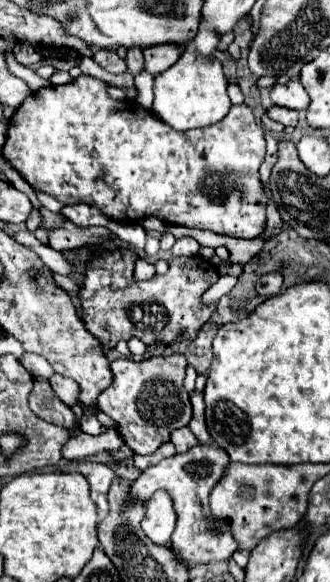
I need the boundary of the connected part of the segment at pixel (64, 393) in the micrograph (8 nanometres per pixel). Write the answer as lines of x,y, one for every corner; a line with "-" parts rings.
53,374
49,378
49,384
53,388
53,392
67,404
67,406
73,406
79,402
79,386
71,380
71,378
65,378
61,374

